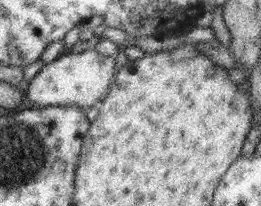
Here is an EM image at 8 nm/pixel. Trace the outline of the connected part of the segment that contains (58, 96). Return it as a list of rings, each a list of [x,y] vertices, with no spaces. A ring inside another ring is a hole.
[[[96,50],[61,54],[56,60],[45,64],[30,82],[26,96],[37,108],[79,106],[86,111],[99,104],[111,90],[115,76],[115,56],[104,56]]]

